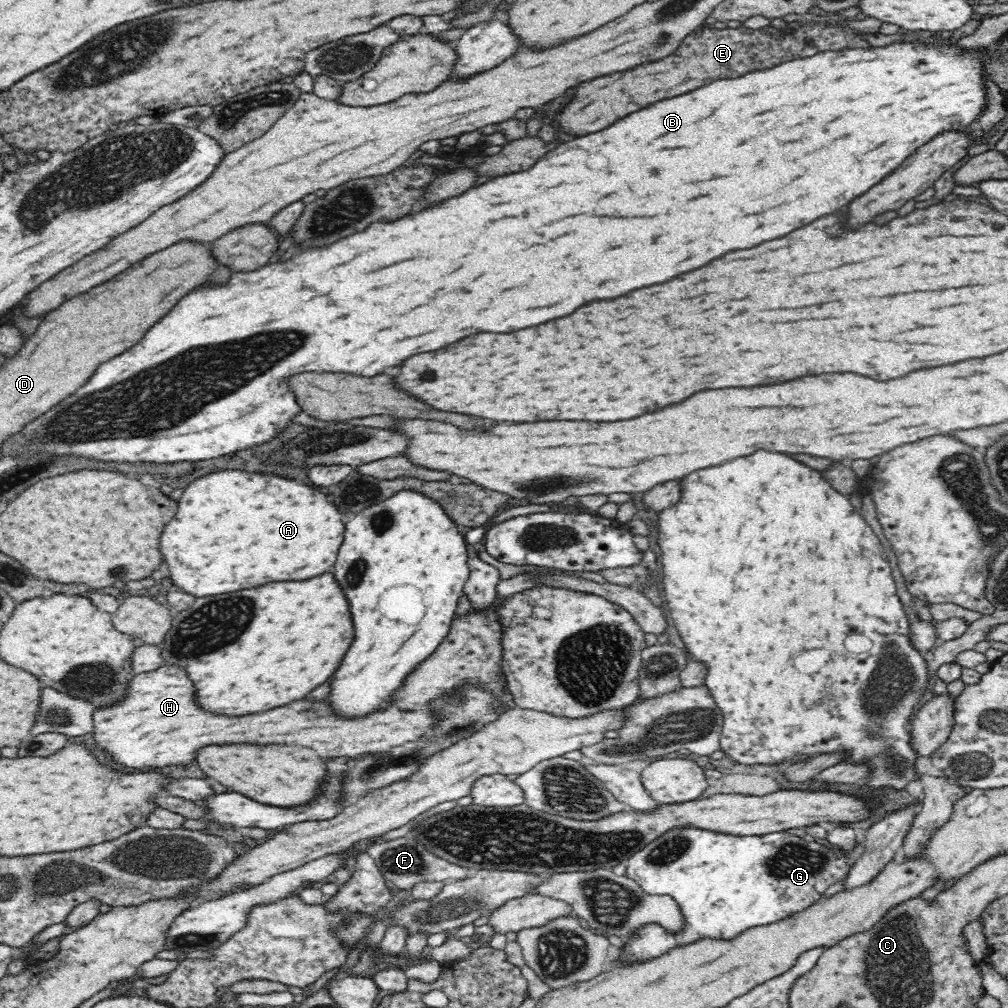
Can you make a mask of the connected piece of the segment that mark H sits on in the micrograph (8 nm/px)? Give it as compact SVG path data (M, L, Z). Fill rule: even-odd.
M499 597L492 604L484 606L484 608L474 608L473 604L468 606L468 610L464 614L457 614L452 620L452 628L450 634L446 636L446 640L442 640L442 644L436 648L436 652L432 652L432 656L428 660L424 660L424 664L418 664L414 668L414 672L410 676L406 676L406 682L402 684L402 688L398 688L392 696L392 702L378 710L372 712L368 716L358 716L358 718L338 718L332 708L328 706L328 702L320 700L320 702L310 702L310 700L294 700L292 704L286 704L282 708L272 708L268 712L260 712L260 714L248 714L248 716L222 716L222 714L212 714L206 712L204 708L198 706L196 702L196 688L190 680L188 673L180 668L177 664L165 664L156 670L143 672L133 676L134 680L129 682L127 695L118 704L105 706L96 709L94 716L94 738L96 744L100 748L104 748L114 762L126 766L126 768L164 768L164 766L187 765L195 763L197 752L209 745L222 744L241 744L241 743L257 743L257 744L300 744L306 748L316 750L316 754L320 758L336 758L336 756L358 756L364 752L388 752L394 746L400 746L404 742L414 742L420 738L428 738L432 734L434 724L426 722L426 714L430 716L430 702L444 696L444 694L452 694L454 690L457 693L461 688L468 684L478 685L484 691L490 691L494 695L493 710L498 716L508 710L511 705L509 702L506 689L504 689L504 674L501 670L501 662L503 661L502 635L503 626L499 620L498 609L504 597Z

